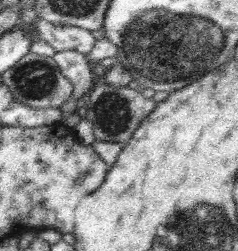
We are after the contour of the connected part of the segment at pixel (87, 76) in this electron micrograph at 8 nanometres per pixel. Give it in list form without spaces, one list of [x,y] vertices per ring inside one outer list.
[[[74,50],[57,51],[53,55],[56,69],[65,75],[74,87],[74,97],[60,109],[64,113],[73,113],[76,101],[91,90],[97,80],[92,70],[92,63],[83,53]]]

